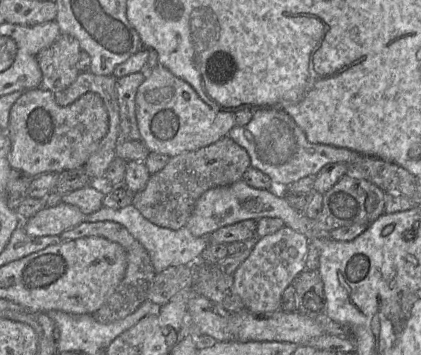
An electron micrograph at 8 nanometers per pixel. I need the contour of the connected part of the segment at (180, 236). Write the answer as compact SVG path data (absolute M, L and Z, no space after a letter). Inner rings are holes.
M132 204L119 209L102 207L96 212L86 215L84 222L99 221L113 221L123 225L145 247L157 274L170 266L191 265L200 258L202 251L210 244L207 237L194 236L187 226L172 230L155 225Z

